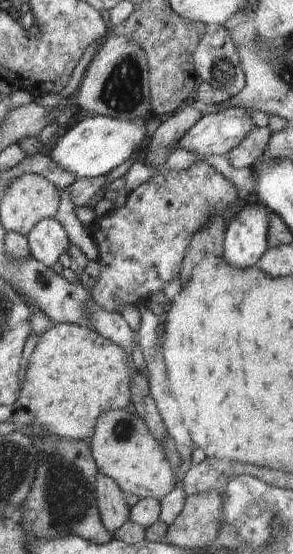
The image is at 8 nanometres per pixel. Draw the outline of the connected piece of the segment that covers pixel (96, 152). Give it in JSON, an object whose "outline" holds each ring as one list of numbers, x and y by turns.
{"outline":[[80,113,80,119,56,136,49,158,59,170,66,170,77,178,104,177,117,166,125,164,139,146,147,146,149,137,145,132,145,118,133,120,112,119,103,115]]}

